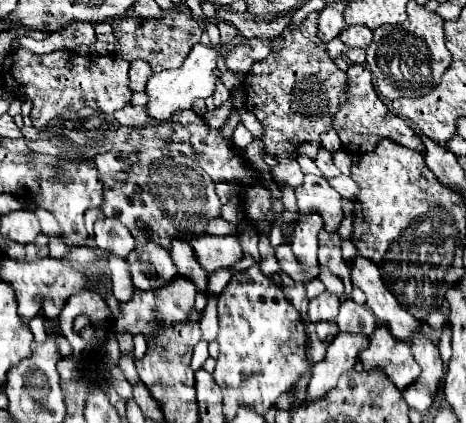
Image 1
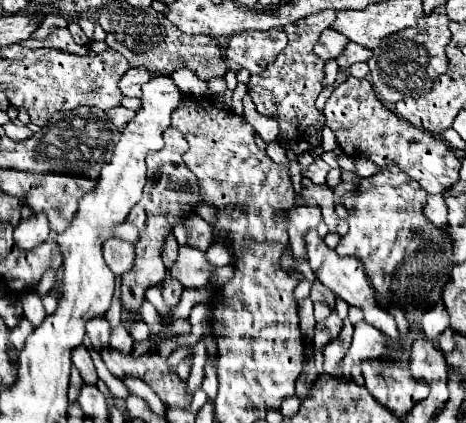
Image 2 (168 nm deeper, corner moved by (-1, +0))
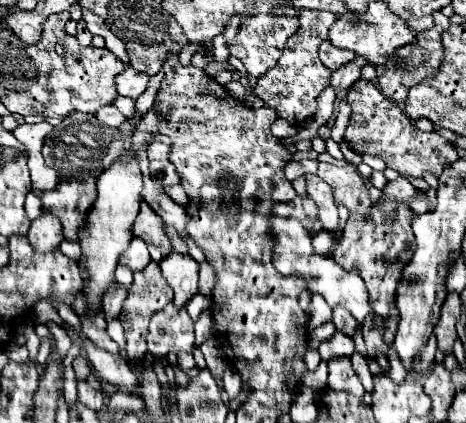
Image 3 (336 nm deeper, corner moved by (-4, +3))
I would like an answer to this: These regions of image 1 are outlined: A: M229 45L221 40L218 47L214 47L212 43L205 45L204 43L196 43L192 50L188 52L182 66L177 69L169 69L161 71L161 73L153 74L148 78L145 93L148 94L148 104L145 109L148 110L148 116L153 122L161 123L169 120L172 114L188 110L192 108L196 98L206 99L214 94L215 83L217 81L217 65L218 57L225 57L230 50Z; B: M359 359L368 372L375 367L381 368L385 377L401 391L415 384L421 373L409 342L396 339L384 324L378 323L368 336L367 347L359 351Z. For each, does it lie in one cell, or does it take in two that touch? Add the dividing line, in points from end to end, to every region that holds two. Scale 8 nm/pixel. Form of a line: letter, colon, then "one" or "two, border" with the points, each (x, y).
A: one
B: one

